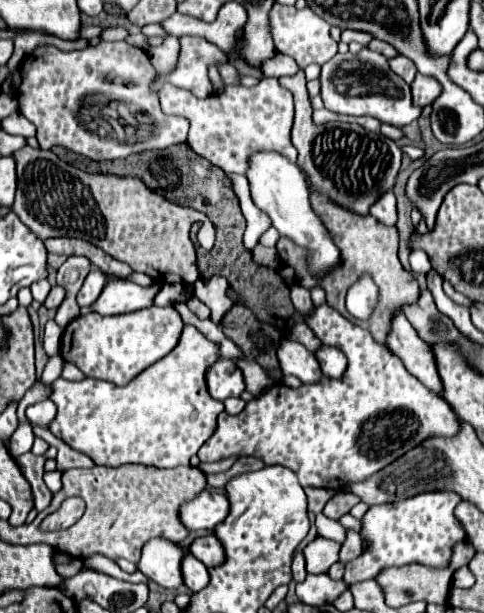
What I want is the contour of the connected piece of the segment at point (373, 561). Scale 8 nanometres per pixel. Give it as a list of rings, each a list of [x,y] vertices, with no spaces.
[[[432,491],[416,497],[374,505],[362,519],[362,537],[370,541],[370,549],[354,561],[346,563],[344,581],[348,585],[374,579],[384,567],[400,567],[408,563],[422,563],[428,567],[444,567],[452,555],[452,545],[466,539],[466,533],[454,517],[454,507],[460,503],[460,495],[454,491]]]

